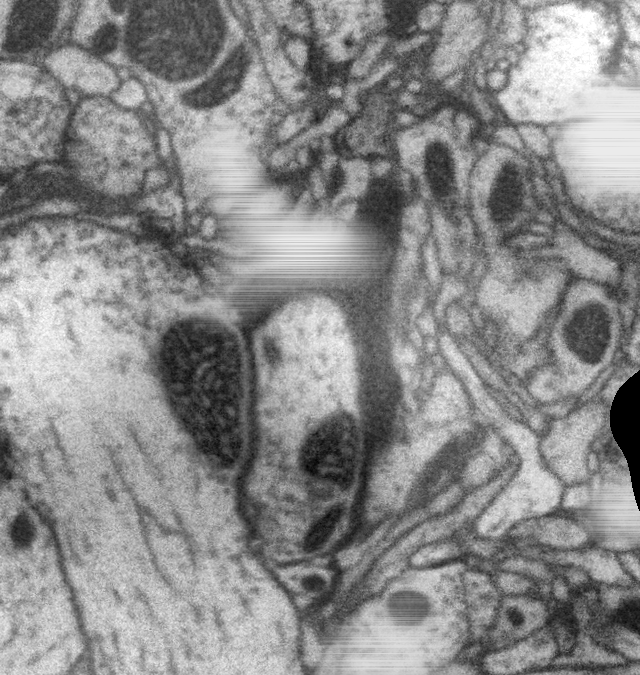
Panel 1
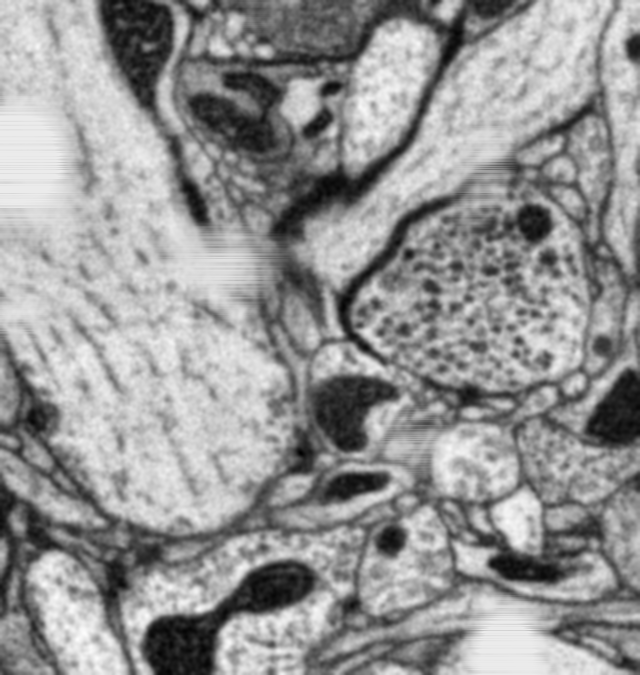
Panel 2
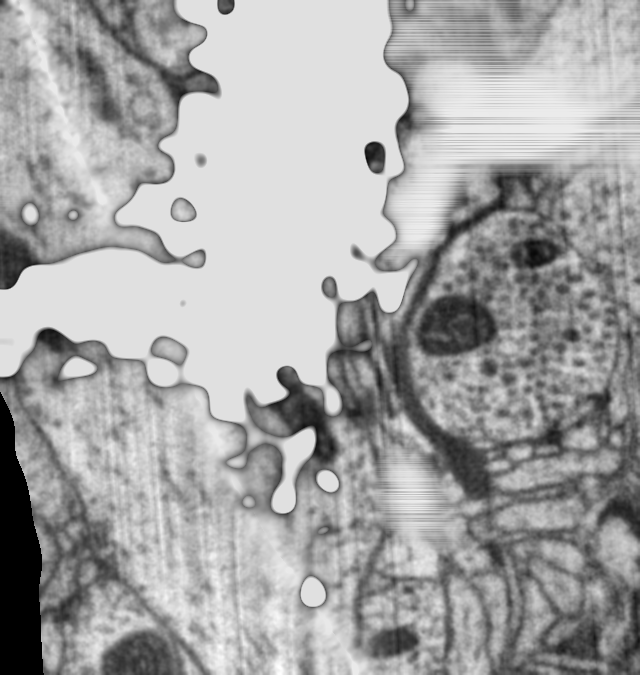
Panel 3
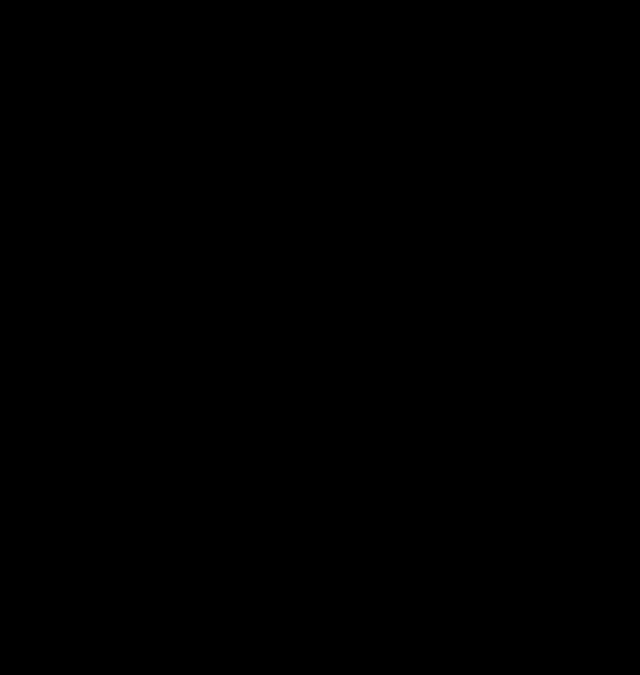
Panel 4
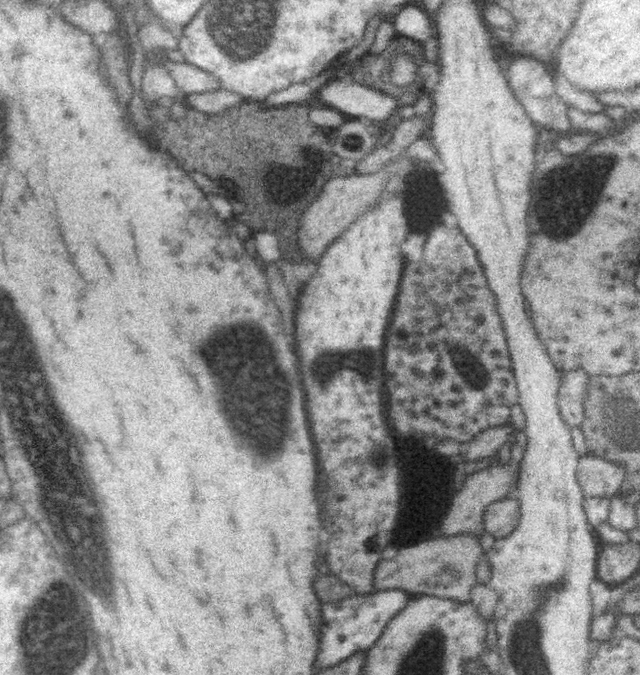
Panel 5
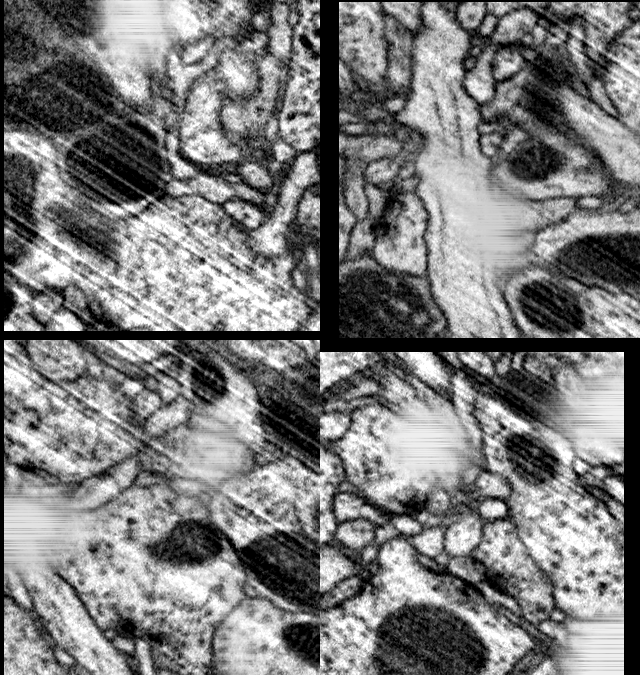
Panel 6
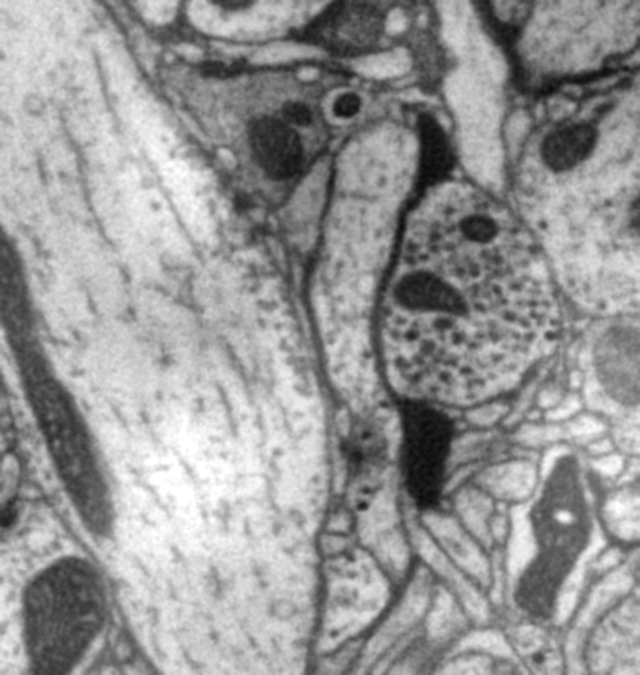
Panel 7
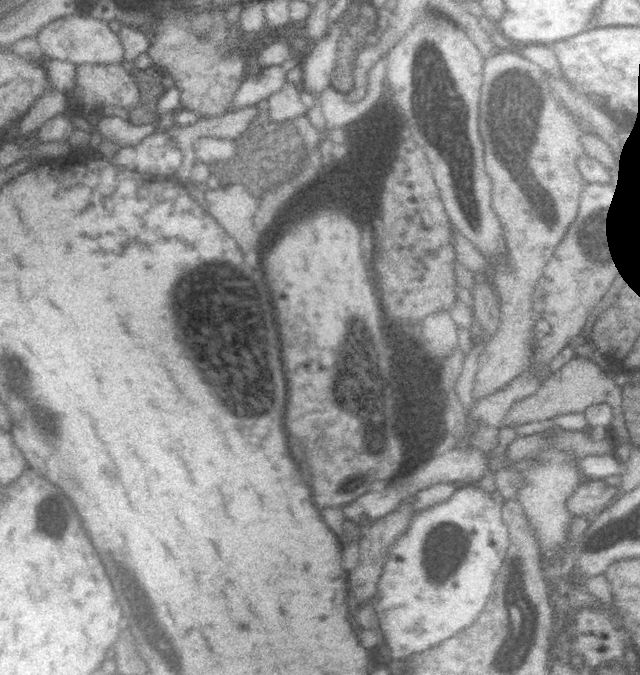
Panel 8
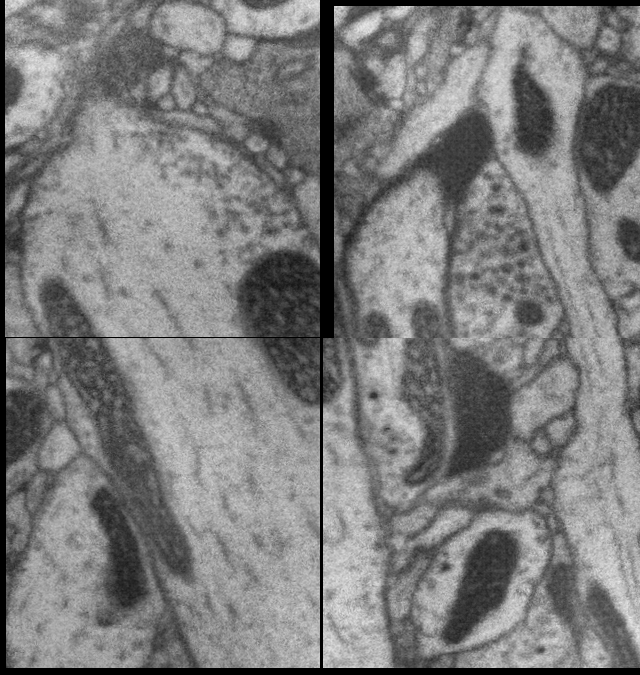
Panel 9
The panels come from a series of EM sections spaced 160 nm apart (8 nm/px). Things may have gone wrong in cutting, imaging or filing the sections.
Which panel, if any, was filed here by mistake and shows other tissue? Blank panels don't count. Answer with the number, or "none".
6

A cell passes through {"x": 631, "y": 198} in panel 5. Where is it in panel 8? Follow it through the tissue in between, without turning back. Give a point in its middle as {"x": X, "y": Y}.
{"x": 530, "y": 149}

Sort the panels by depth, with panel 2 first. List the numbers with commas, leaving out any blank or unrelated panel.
2, 3, 7, 5, 9, 8, 1

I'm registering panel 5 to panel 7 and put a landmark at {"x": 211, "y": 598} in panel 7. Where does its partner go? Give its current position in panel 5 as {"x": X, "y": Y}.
{"x": 193, "y": 625}

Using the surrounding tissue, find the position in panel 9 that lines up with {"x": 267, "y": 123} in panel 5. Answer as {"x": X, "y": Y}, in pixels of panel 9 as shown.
{"x": 300, "y": 58}

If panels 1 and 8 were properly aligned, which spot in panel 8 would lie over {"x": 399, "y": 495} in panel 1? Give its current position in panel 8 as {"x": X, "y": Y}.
{"x": 427, "y": 431}

